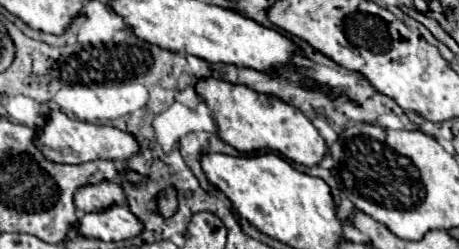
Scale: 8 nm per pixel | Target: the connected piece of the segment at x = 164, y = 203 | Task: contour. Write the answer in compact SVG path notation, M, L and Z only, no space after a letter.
M170 187L170 189L166 189L166 191L162 191L160 193L160 197L158 197L158 209L160 209L160 213L164 215L164 217L172 217L174 213L176 213L176 191Z

